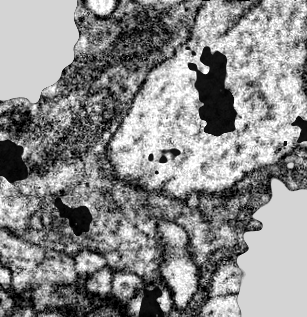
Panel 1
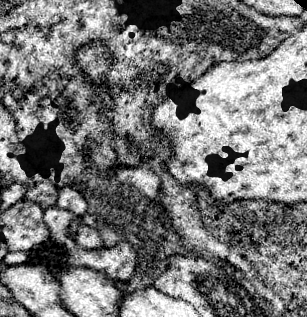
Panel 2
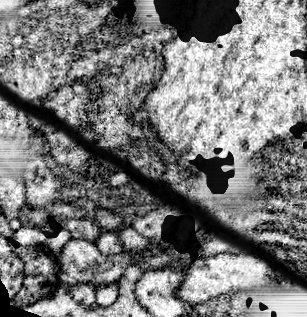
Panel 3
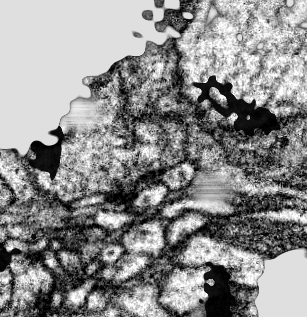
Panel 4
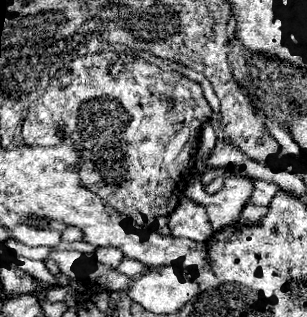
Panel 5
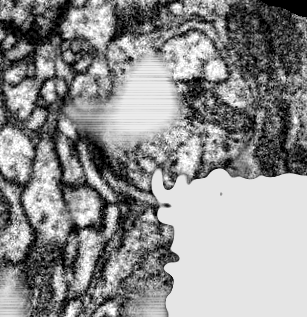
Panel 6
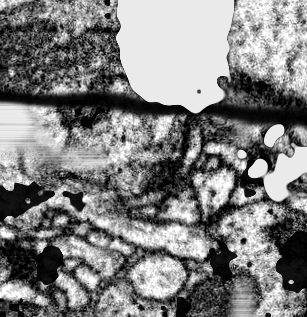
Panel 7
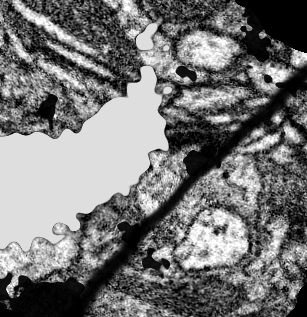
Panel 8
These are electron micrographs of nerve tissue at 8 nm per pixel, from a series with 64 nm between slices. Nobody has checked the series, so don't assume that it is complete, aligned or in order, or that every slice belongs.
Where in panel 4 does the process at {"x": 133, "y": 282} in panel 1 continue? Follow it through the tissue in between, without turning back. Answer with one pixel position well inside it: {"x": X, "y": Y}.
{"x": 109, "y": 255}

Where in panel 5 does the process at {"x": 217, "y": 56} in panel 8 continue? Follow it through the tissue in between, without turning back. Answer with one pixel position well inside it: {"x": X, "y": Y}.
{"x": 163, "y": 289}

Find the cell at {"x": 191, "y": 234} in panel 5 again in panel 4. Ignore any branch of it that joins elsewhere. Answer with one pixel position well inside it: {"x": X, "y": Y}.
{"x": 145, "y": 242}

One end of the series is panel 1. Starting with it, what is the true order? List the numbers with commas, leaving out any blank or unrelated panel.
1, 2, 3, 4, 8, 6, 7, 5

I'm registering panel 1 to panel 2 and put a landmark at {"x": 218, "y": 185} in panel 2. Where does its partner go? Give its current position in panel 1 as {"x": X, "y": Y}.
{"x": 215, "y": 170}

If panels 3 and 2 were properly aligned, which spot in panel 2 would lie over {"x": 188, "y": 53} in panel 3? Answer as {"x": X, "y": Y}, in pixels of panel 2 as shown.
{"x": 242, "y": 81}

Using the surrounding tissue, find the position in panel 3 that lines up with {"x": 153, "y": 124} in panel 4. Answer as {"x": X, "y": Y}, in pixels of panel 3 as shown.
{"x": 141, "y": 139}

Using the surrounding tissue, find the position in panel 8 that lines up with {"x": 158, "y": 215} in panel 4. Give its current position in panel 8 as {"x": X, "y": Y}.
{"x": 181, "y": 112}

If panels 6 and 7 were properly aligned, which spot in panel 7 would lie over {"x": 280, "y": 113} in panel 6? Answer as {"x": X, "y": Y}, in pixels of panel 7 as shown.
{"x": 87, "y": 46}

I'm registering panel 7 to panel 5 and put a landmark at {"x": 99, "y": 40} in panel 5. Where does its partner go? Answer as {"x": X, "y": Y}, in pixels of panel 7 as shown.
{"x": 84, "y": 56}

